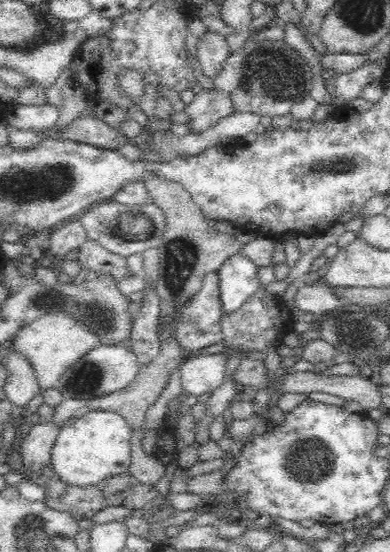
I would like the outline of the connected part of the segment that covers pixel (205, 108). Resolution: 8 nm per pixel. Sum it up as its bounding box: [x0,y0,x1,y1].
[183,90,232,134]

